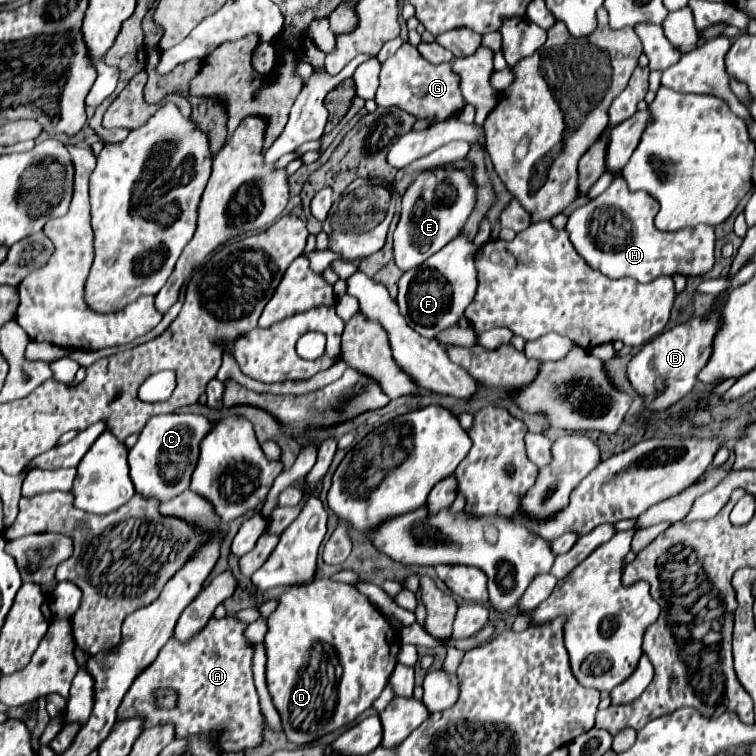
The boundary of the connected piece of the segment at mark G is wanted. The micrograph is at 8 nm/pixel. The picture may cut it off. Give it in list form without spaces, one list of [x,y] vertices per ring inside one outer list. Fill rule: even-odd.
[[[403,43],[399,51],[387,59],[379,73],[379,89],[375,95],[377,107],[397,107],[409,115],[413,115],[417,121],[427,119],[431,125],[437,121],[451,119],[463,111],[467,105],[461,89],[459,89],[459,75],[453,71],[451,63],[439,63],[433,65],[425,59],[421,59],[421,53],[417,47]]]

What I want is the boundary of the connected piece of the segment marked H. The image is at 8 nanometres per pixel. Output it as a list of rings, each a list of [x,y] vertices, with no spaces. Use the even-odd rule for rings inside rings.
[[[617,175],[599,197],[569,215],[567,233],[585,263],[611,279],[633,277],[639,283],[649,283],[657,277],[673,277],[677,273],[685,277],[707,275],[715,263],[713,229],[709,225],[697,225],[693,229],[663,233],[653,225],[655,215],[657,201],[645,191],[631,193],[625,179]]]

